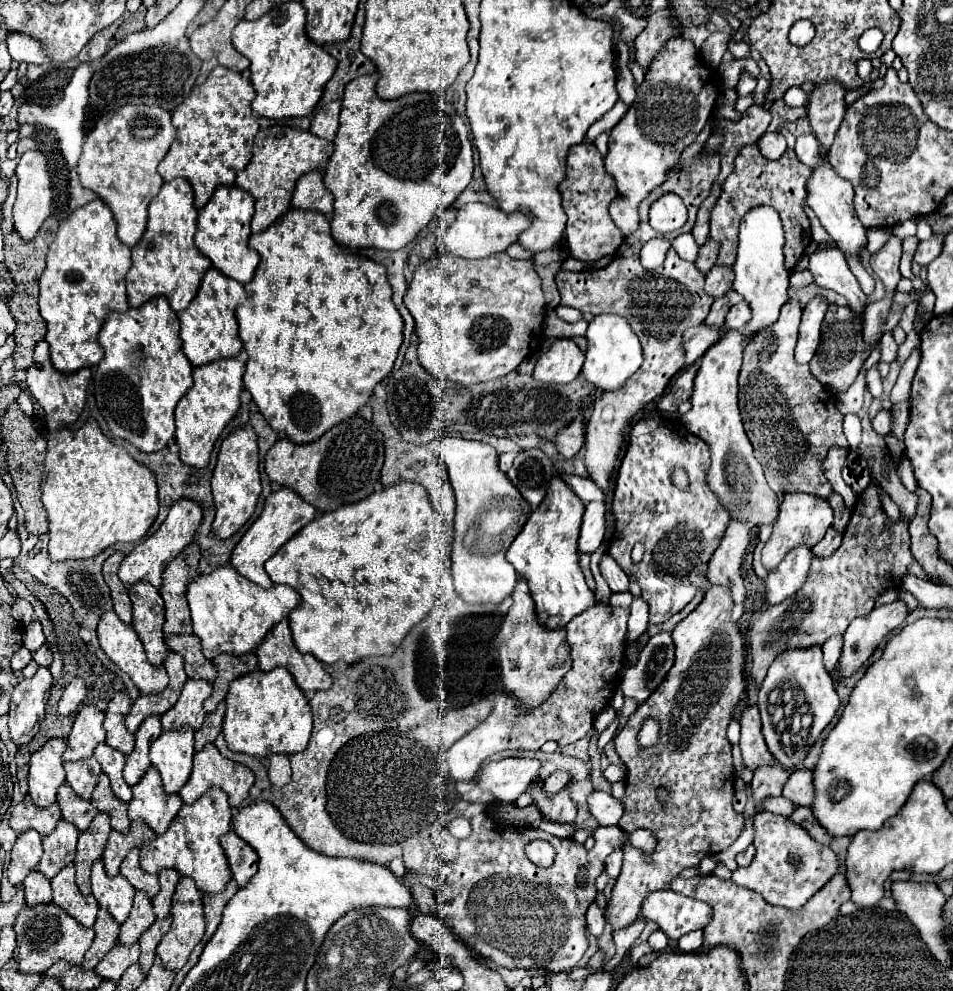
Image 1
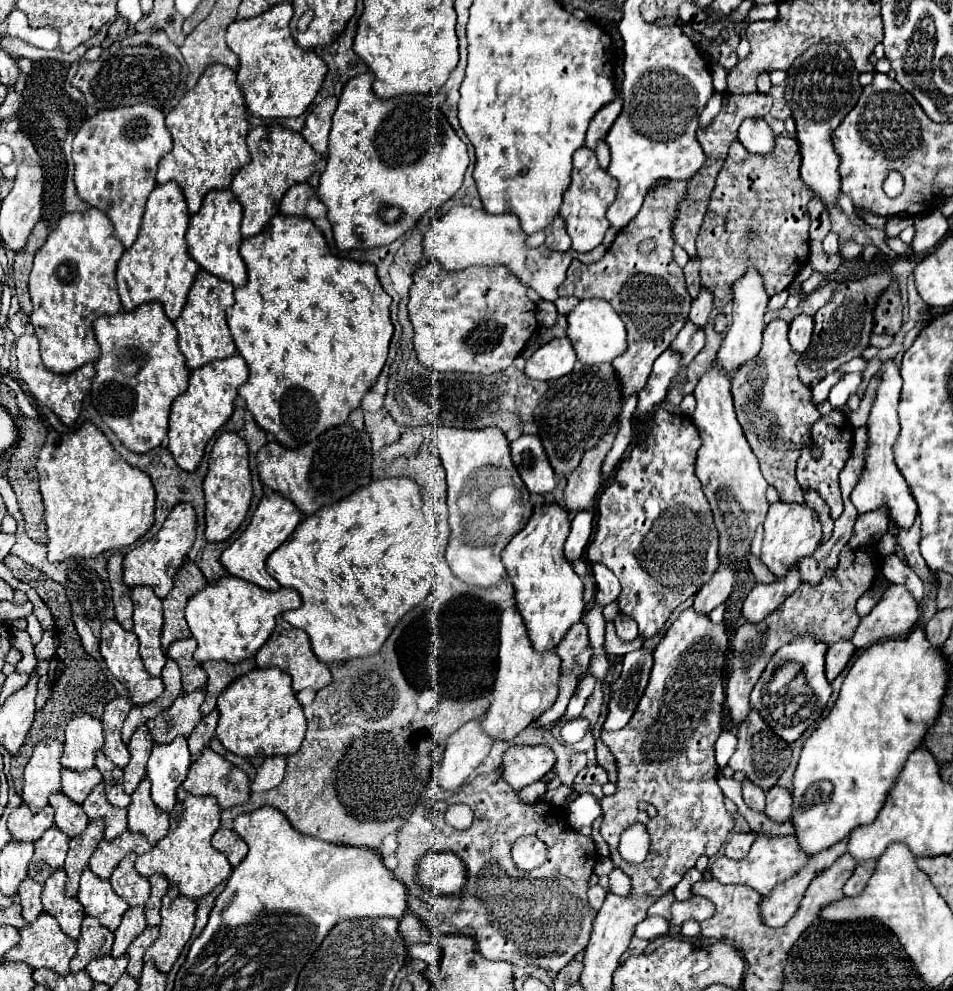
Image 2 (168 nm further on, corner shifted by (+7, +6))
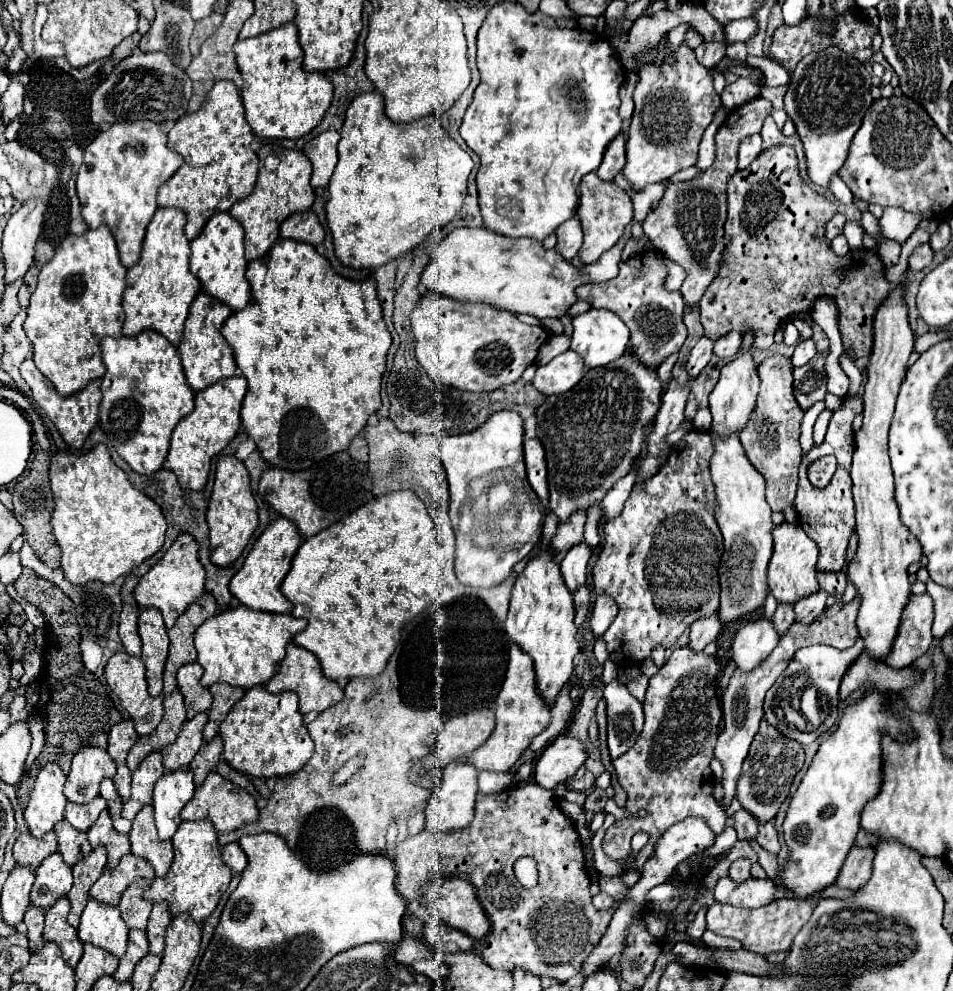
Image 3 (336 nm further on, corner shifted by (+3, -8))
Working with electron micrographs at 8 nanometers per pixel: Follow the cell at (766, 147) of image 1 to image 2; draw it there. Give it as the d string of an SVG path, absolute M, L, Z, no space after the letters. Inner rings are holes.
M747 119L739 127L739 141L749 149L749 153L767 155L775 149L775 133L765 123L765 119Z

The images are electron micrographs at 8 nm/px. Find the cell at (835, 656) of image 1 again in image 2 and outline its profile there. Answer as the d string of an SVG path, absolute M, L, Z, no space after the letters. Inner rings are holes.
M841 639L829 645L827 655L825 655L825 673L827 673L829 683L833 683L833 679L847 667L853 653L855 653L855 645L849 639Z

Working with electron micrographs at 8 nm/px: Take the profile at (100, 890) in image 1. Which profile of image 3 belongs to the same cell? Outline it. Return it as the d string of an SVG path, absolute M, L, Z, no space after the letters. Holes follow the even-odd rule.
M89 899L79 925L79 939L109 951L115 957L123 957L127 949L129 927L123 923L117 907L107 907Z

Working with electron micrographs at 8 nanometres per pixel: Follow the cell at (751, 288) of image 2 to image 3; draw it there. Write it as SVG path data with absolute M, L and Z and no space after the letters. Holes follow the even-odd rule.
M747 333L747 335L743 335L741 355L721 369L719 383L715 385L715 389L709 395L709 409L713 413L711 431L715 431L721 439L729 437L731 433L743 431L743 427L749 421L749 415L755 409L755 401L757 401L757 393L759 393L759 375L757 375L753 357L751 357L751 349L753 349L753 335Z

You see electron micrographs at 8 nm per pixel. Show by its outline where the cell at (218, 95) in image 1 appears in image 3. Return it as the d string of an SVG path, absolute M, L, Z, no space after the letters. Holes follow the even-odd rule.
M217 81L213 85L213 89L209 91L207 99L203 101L201 109L181 117L169 131L169 147L173 151L181 153L185 163L175 171L175 175L171 179L167 179L159 187L157 203L159 203L159 207L177 207L177 209L185 211L185 215L187 215L185 235L189 241L193 241L201 233L203 225L211 219L213 213L229 211L233 207L233 203L237 203L239 199L253 193L253 187L257 181L259 159L257 159L257 153L251 149L251 141L253 141L253 131L251 131L249 123L245 121L245 109L243 109L239 91L231 81Z

